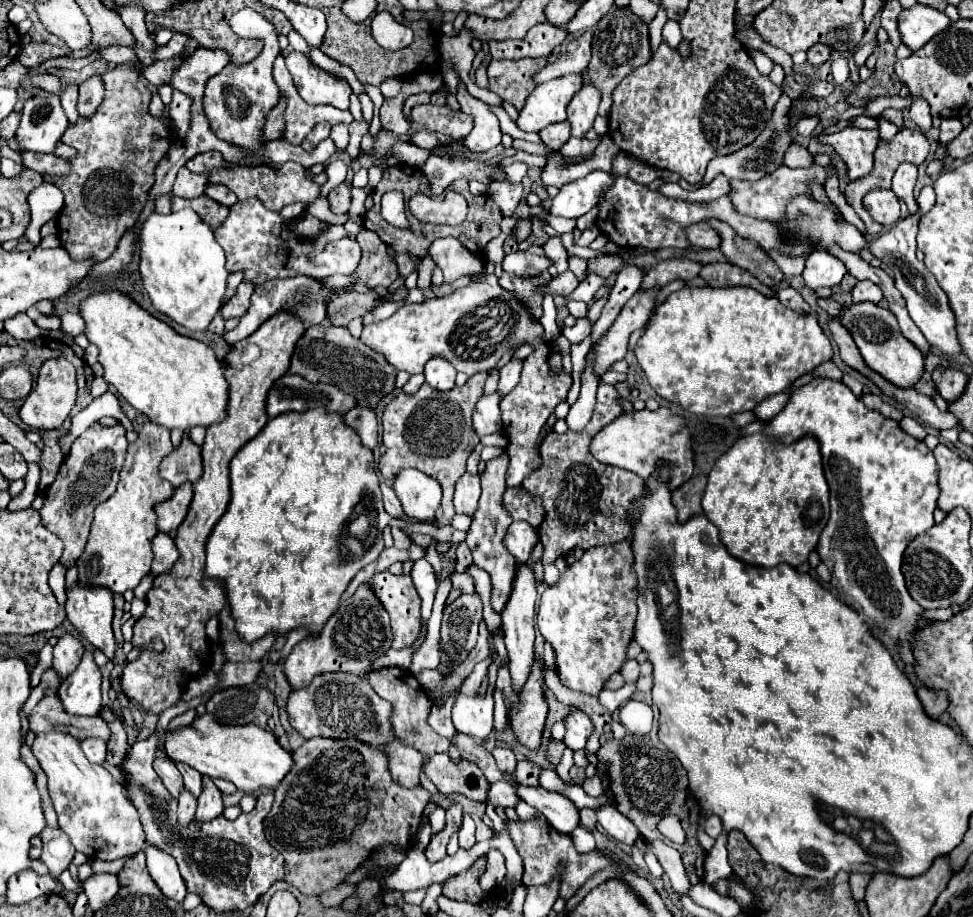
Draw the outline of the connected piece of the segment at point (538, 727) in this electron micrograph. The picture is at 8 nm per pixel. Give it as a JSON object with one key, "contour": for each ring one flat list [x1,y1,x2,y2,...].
{"contour":[[534,659,534,665,532,665,532,675,528,677,528,683,524,683,522,691,512,691,512,679,508,675,508,663,500,665,498,667,498,675,496,675,496,683,494,683,494,689,500,689,504,699,510,701,510,727,516,735,516,739,528,747,530,751,536,751,542,743,542,731,544,731,544,725,546,725,546,715,548,715,548,703,546,703,546,697,544,697,544,677,546,677,546,665,542,659]]}

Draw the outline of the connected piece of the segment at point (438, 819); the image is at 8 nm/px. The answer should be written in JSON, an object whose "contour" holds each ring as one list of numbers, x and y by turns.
{"contour":[[438,805,432,815,430,815,430,823,432,823,432,833,440,831,440,827,444,827,444,817,446,817,446,809,442,805]]}

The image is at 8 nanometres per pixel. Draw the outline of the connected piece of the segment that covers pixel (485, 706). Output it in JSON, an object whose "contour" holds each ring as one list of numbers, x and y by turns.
{"contour":[[460,695,454,709,452,721,460,733,466,733,476,739,486,739,492,733,492,715,494,715,494,699,488,697,466,697]]}

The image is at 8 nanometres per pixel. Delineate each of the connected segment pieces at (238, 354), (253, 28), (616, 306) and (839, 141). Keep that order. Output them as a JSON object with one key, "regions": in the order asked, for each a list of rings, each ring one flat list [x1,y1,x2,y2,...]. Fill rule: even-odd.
{"regions":[[[280,311,280,315,274,315,258,331,254,331,252,337,234,343,224,357,224,375,230,385,228,415,222,423,206,429,206,441,202,445,204,475,198,483,194,483,194,499,190,503,188,517,180,525,174,539,176,547,180,549,180,559,168,573,154,577,154,587,146,595,148,609,136,621,132,637,132,645,142,651,136,661,124,667,122,673,122,691,150,713,158,715,180,701,190,681,190,669,202,671,210,667,206,623,210,617,218,615,226,607,226,595,224,583,220,583,218,579,208,579,204,575,206,541,230,503,230,461,236,451,252,437,256,437,258,431,266,425,268,415,264,413,264,403,268,389,280,375,288,371,294,345,304,335,304,331,306,327,300,325,300,319,296,319,296,315],[250,345,256,345,260,349,260,355,244,363,242,353],[154,637,162,639,162,651,146,649,146,645,152,643]],[[242,9,235,13,229,21,231,29,240,38,254,38,264,42,262,53,252,61,246,63,242,67,236,67,232,63,228,63,228,67,224,67,218,75,210,77,206,83,206,91,204,91,204,99,202,99,202,107,204,107,204,115,210,121,210,127,214,131,214,135,222,141,228,143,236,143,242,145,247,151,251,151,245,159,228,164,246,165,253,167,256,165,265,165,272,169,278,169,280,165,272,165,262,157,262,127,264,127,264,117,268,115,268,111,278,103,278,87,272,79,272,63,274,59,280,55,280,45,278,45,278,35,272,23,268,23,268,19,264,19,260,13,252,11,252,9]],[[624,265,622,271,618,271,618,277,616,277,616,283,610,291,610,297,602,309,602,315,600,319,592,325,592,345,600,343,600,337,604,337,604,333,608,333,608,327,612,327,612,323,616,321,616,317,620,315,624,303,640,289,642,285,642,279,644,279,646,271,638,265]],[[846,127,840,133,820,137,820,141,830,143,834,151,846,161,850,179,860,179,862,175,868,175,872,171,874,151,876,151,876,143,880,143,880,133]]]}

